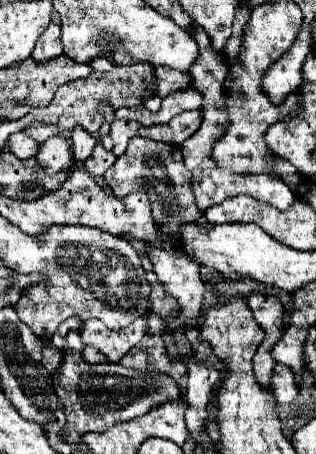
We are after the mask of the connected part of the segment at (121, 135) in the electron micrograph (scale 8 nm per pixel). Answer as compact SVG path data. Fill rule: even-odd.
M114 120L112 122L112 130L110 130L110 136L112 136L112 140L114 140L114 154L116 156L120 156L124 150L126 150L126 146L128 146L128 140L132 138L132 136L136 136L136 134L142 134L142 136L146 136L146 134L150 134L152 136L152 130L144 130L142 126L138 126L136 122L128 122L128 120Z

